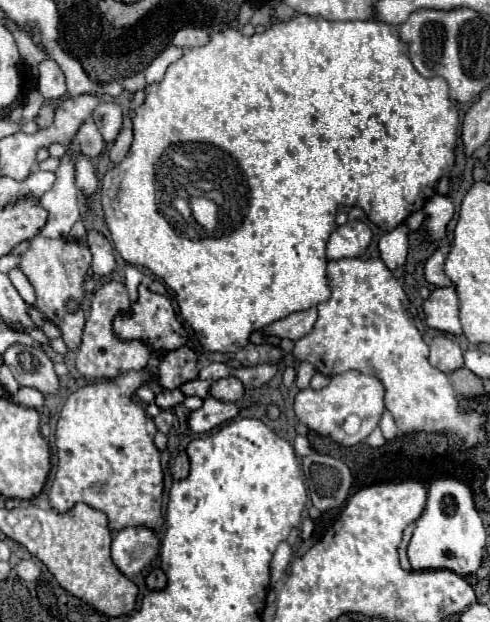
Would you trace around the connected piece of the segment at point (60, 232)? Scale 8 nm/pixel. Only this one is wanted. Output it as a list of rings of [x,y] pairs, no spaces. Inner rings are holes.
[[[77,144],[69,146],[69,152],[61,158],[61,166],[55,172],[57,180],[53,188],[39,198],[39,206],[47,210],[47,222],[41,236],[47,238],[67,238],[71,226],[79,220],[79,204],[77,204],[77,188],[75,188],[75,166],[73,152],[79,150]]]

